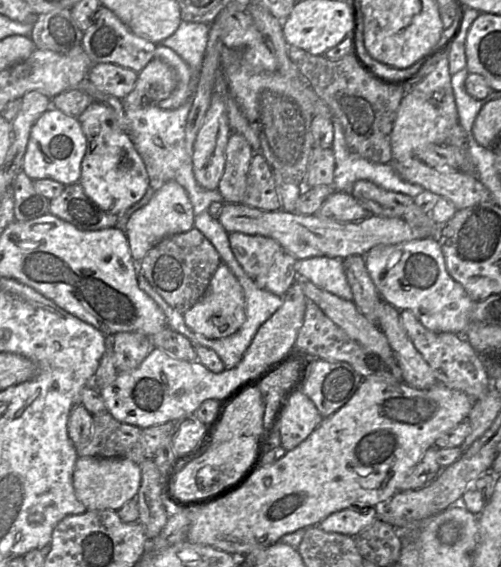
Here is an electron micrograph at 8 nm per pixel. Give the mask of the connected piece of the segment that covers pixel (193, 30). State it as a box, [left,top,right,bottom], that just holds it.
[160,21,210,85]

